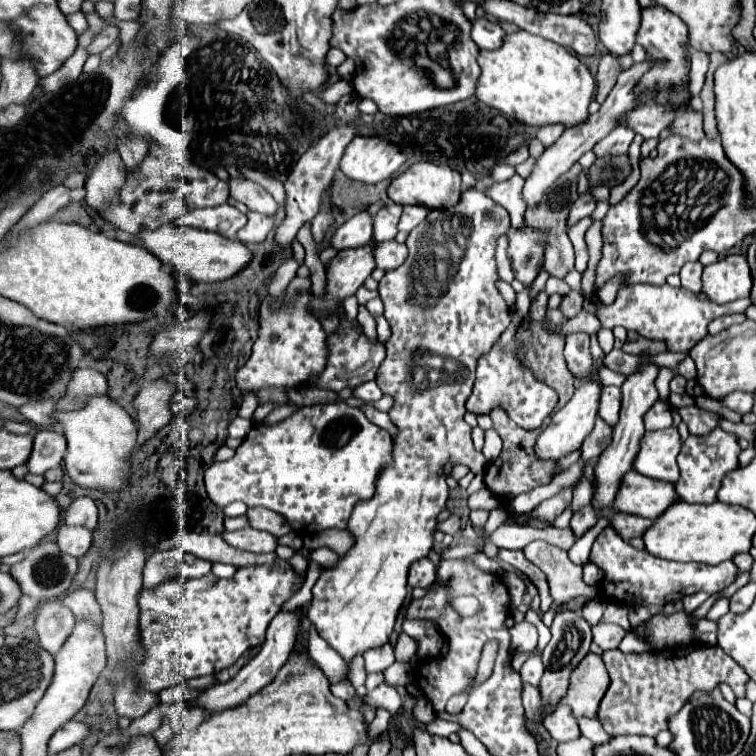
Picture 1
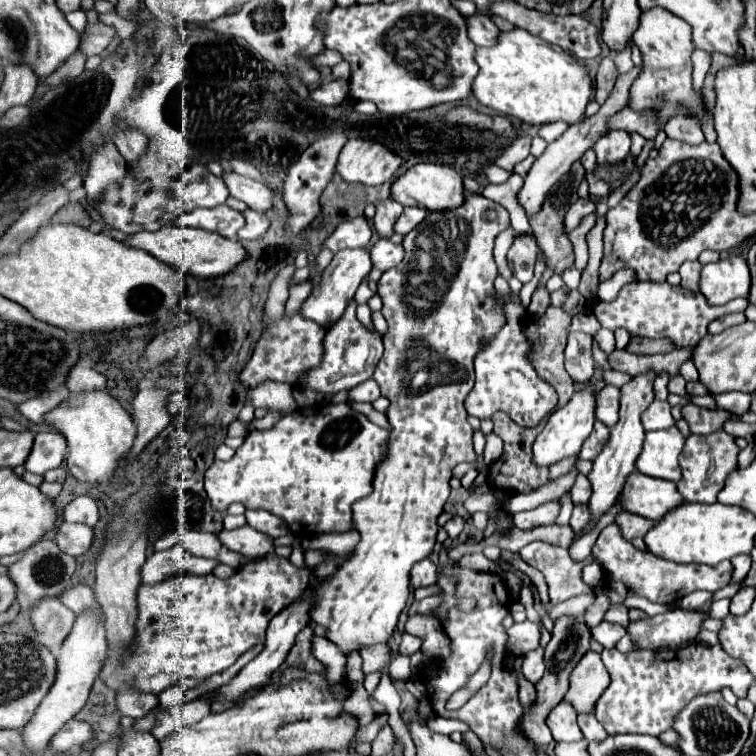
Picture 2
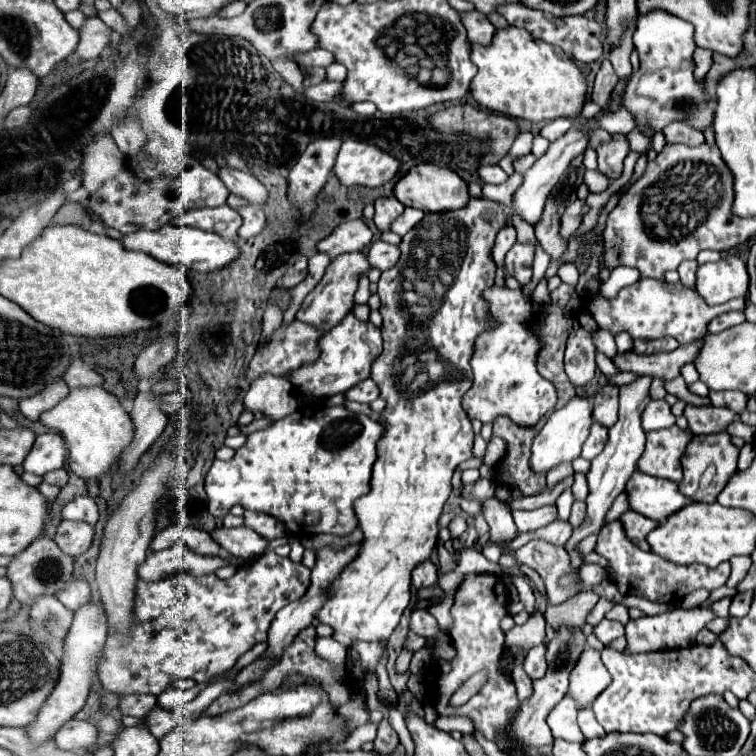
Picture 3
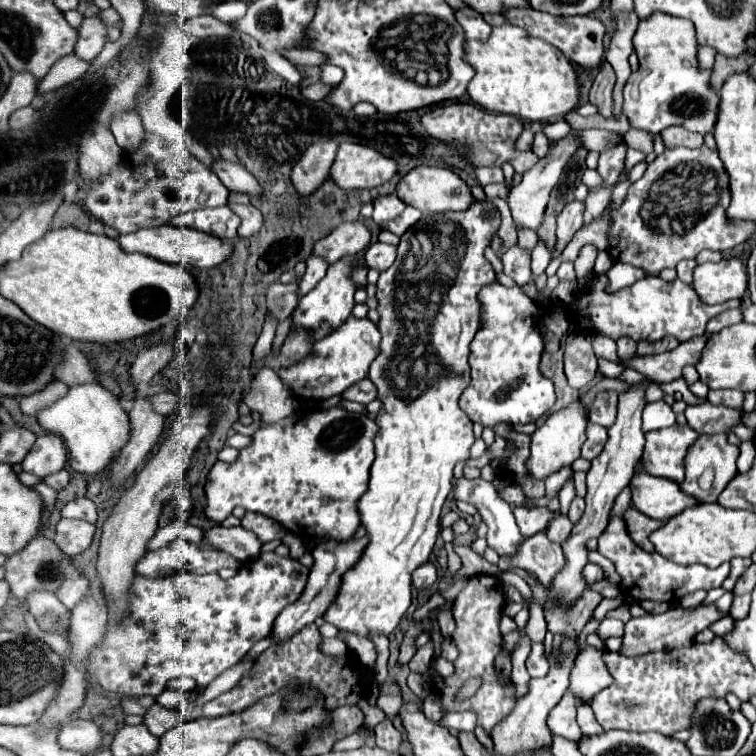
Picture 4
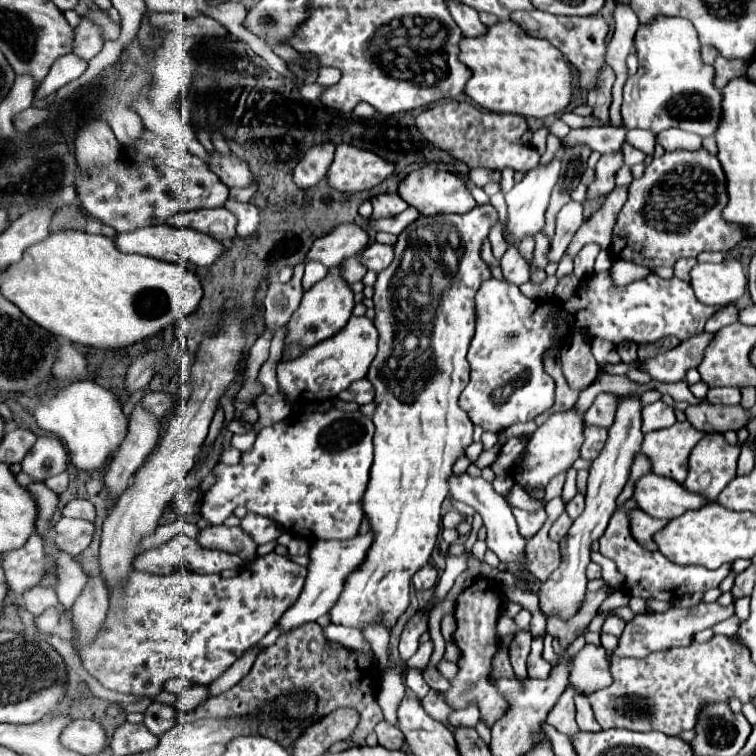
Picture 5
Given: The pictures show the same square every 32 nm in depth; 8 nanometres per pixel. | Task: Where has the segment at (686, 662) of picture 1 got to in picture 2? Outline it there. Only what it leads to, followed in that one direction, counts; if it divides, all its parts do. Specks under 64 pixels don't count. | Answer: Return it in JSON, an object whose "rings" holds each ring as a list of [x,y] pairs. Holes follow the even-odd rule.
{"rings":[[[690,644],[686,648],[680,650],[640,650],[640,652],[630,652],[630,654],[622,654],[616,648],[612,650],[604,650],[602,652],[602,662],[606,666],[606,670],[610,672],[610,686],[606,688],[606,692],[600,696],[600,700],[596,702],[596,710],[594,716],[598,718],[598,722],[604,726],[604,730],[608,734],[650,734],[650,736],[658,736],[664,730],[672,728],[672,720],[674,716],[698,694],[706,694],[706,692],[714,692],[714,690],[722,690],[724,686],[732,688],[732,692],[738,698],[745,698],[748,692],[748,686],[754,682],[754,678],[750,676],[750,672],[732,656],[728,656],[720,644],[716,646],[706,646],[706,644]]]}

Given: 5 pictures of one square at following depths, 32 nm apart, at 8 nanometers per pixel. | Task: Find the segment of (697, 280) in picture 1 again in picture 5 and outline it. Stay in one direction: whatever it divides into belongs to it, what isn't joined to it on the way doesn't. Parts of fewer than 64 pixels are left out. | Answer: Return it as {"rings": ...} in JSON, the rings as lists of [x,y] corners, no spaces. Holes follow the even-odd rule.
{"rings":[[[682,258],[682,260],[678,260],[676,266],[674,266],[674,274],[676,274],[680,280],[688,282],[688,276],[690,276],[692,266],[696,266],[696,258]]]}

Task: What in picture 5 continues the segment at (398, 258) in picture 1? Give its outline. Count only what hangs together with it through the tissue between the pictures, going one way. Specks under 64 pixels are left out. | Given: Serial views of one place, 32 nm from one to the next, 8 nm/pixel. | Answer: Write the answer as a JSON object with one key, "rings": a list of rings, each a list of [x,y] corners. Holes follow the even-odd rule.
{"rings":[[[374,242],[374,244],[370,244],[370,246],[358,256],[358,260],[360,260],[360,264],[364,264],[368,270],[382,272],[384,268],[388,268],[388,264],[392,264],[394,252],[392,252],[392,246],[390,246],[390,244]]]}

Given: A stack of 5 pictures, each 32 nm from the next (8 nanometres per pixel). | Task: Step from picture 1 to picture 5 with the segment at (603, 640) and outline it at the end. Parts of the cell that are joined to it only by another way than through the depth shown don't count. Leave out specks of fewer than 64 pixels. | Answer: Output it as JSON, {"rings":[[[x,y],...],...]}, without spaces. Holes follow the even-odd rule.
{"rings":[[[608,616],[608,618],[604,620],[604,624],[602,624],[602,632],[604,632],[604,634],[620,636],[620,634],[624,632],[624,626],[626,626],[624,620],[620,620],[620,618],[616,618],[616,616]]]}

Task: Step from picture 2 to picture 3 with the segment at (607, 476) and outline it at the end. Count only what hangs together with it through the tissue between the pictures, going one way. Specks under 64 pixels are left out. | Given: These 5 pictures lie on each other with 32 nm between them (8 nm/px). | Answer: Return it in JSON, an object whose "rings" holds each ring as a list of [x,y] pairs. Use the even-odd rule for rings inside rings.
{"rings":[[[638,376],[632,384],[626,384],[626,386],[620,388],[620,416],[618,416],[618,422],[610,428],[610,432],[608,432],[610,438],[608,438],[604,450],[600,452],[600,456],[596,456],[596,458],[592,460],[592,468],[590,468],[590,472],[586,474],[588,486],[590,486],[590,494],[588,494],[588,498],[586,498],[586,504],[588,504],[588,512],[586,512],[586,514],[588,514],[588,516],[586,516],[584,524],[582,524],[580,528],[574,530],[572,538],[570,538],[568,544],[566,544],[566,550],[568,550],[570,558],[572,558],[572,566],[574,566],[574,568],[578,568],[578,566],[584,562],[584,560],[574,552],[576,542],[580,542],[582,538],[586,538],[586,536],[590,536],[590,534],[598,534],[598,532],[600,532],[600,528],[602,528],[602,524],[604,524],[606,512],[610,510],[614,498],[616,498],[618,494],[624,492],[624,486],[626,486],[628,478],[634,474],[636,462],[638,462],[638,458],[640,458],[642,452],[644,452],[644,440],[646,440],[646,438],[644,438],[644,430],[642,430],[642,426],[640,426],[640,416],[642,416],[644,408],[648,406],[648,402],[652,400],[652,398],[650,398],[650,384],[652,384],[652,376]]]}

